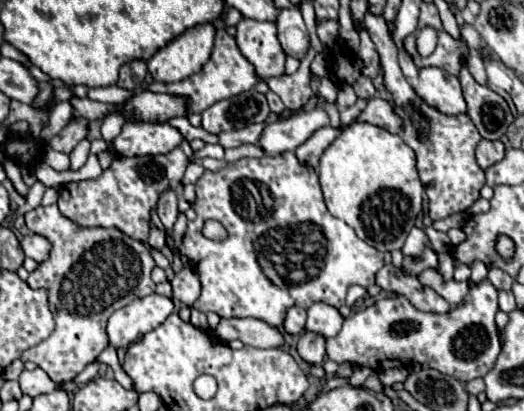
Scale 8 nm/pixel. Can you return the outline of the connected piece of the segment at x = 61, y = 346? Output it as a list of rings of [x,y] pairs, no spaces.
[[[40,205],[32,211],[28,211],[24,217],[26,217],[26,227],[32,233],[44,235],[48,241],[52,241],[50,259],[40,263],[38,269],[30,273],[28,285],[32,289],[44,287],[48,291],[48,303],[50,303],[50,311],[56,321],[56,329],[40,345],[24,351],[22,361],[34,361],[42,371],[46,371],[46,375],[56,385],[60,385],[60,383],[72,381],[88,363],[96,361],[96,357],[100,355],[102,349],[108,347],[106,321],[116,309],[122,309],[130,301],[154,293],[156,285],[150,279],[150,271],[154,269],[156,263],[142,241],[130,239],[128,235],[120,233],[118,229],[80,229],[78,225],[72,225],[72,221],[68,221],[58,211],[56,205],[48,205],[48,207]]]

